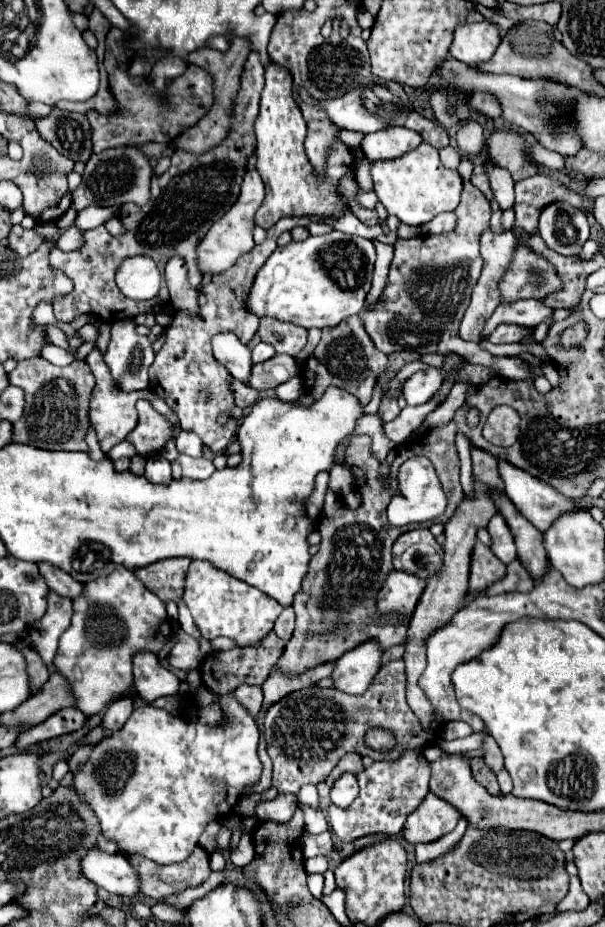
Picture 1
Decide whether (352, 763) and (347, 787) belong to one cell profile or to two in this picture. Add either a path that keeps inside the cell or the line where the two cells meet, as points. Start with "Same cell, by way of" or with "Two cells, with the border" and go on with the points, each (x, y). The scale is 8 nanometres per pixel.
Two cells, with the border (331, 787), (333, 786), (333, 783), (344, 772), (352, 772), (352, 774), (357, 775)

